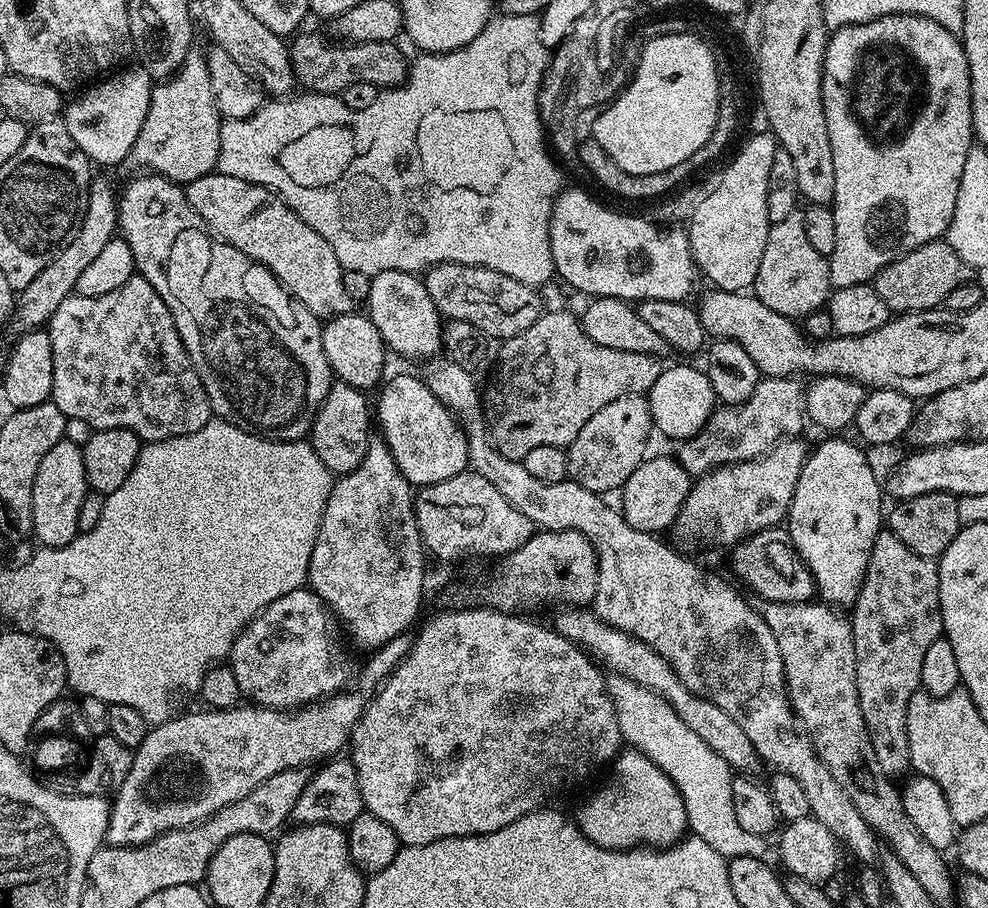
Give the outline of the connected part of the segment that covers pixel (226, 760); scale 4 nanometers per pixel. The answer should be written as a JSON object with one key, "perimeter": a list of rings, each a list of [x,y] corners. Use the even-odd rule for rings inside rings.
{"perimeter":[[[411,635],[396,636],[382,647],[375,649],[368,665],[360,672],[360,688],[353,692],[341,690],[333,696],[292,711],[259,706],[237,706],[227,711],[205,710],[190,712],[186,716],[173,715],[163,724],[155,725],[146,734],[142,746],[132,753],[132,769],[126,774],[126,782],[117,788],[108,813],[109,845],[117,848],[134,848],[148,844],[163,832],[173,832],[175,828],[195,828],[215,816],[223,808],[236,804],[246,794],[250,794],[262,782],[279,772],[291,768],[304,768],[311,760],[324,762],[345,751],[352,739],[352,731],[362,718],[370,697],[380,688],[392,672],[408,656],[414,643]]]}

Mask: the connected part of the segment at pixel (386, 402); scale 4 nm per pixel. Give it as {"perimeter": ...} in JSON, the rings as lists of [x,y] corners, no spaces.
{"perimeter":[[[396,376],[385,379],[379,389],[380,401],[374,404],[374,420],[378,425],[379,435],[386,442],[390,454],[394,454],[394,462],[398,462],[398,470],[413,486],[437,484],[446,478],[454,478],[469,467],[468,437],[460,427],[455,416],[448,411],[423,379],[416,376]]]}

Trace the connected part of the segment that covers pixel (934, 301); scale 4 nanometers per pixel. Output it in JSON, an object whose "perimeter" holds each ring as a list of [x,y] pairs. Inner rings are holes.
{"perimeter":[[[943,239],[931,240],[928,244],[918,246],[912,252],[899,256],[890,262],[874,278],[874,287],[878,298],[886,302],[889,313],[929,312],[944,303],[946,294],[954,286],[969,283],[970,267],[955,253],[954,249]]]}

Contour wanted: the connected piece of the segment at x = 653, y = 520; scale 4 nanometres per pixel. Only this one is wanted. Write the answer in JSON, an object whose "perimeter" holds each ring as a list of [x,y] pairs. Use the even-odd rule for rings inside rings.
{"perimeter":[[[649,455],[640,463],[638,470],[634,470],[634,474],[630,474],[630,478],[625,482],[623,488],[619,489],[618,507],[624,513],[626,522],[634,530],[664,534],[667,528],[669,531],[675,525],[693,483],[693,477],[689,476],[688,471],[682,467],[675,455]]]}

